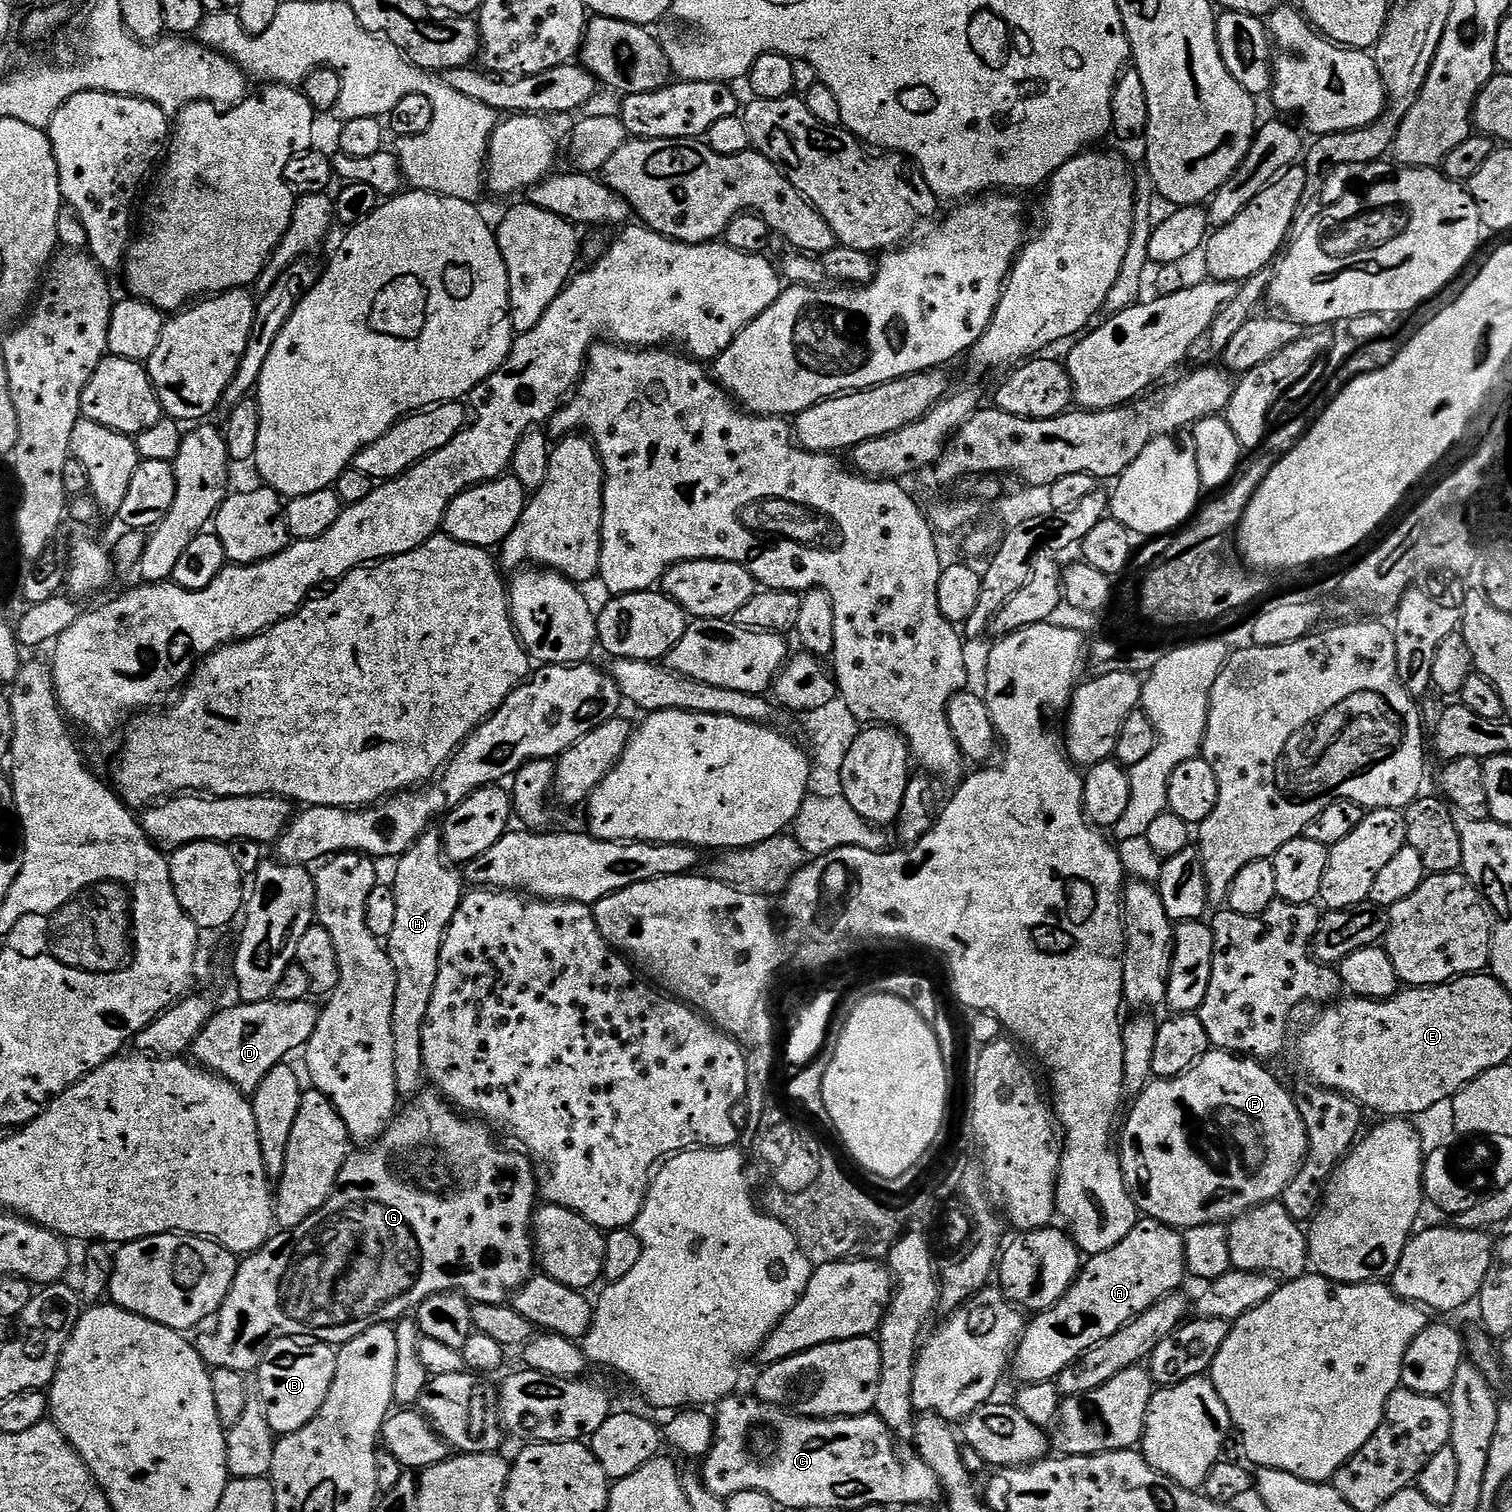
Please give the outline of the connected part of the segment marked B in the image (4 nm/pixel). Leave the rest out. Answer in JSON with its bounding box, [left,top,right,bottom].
[258,1338,336,1437]

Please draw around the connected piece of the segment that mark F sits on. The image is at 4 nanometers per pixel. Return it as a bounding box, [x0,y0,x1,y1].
[1118,1050,1308,1230]

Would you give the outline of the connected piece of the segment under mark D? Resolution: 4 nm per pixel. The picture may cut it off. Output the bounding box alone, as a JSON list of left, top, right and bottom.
[191,998,320,1093]

